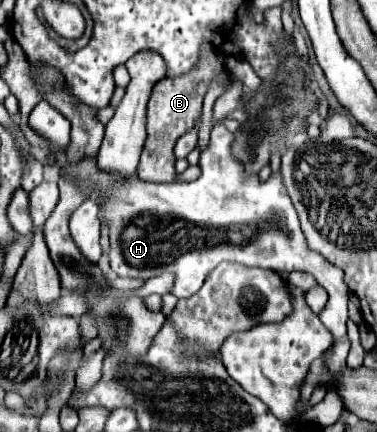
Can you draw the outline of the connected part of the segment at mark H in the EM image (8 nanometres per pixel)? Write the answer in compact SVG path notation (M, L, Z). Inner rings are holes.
M44 99L32 109L28 117L30 129L34 129L40 137L44 137L50 145L58 147L60 151L50 151L52 163L50 167L58 169L60 177L66 177L82 191L96 195L100 201L100 211L104 215L104 221L110 229L110 267L118 277L132 277L132 279L150 279L158 277L166 271L176 275L174 295L176 297L190 297L194 295L206 275L220 263L220 261L236 261L246 267L264 267L274 271L310 271L316 281L328 291L330 299L326 307L320 311L320 321L326 325L326 329L334 335L334 339L340 339L346 335L346 321L348 321L348 285L344 283L344 273L336 265L328 263L320 253L312 251L306 243L306 237L300 229L300 221L296 215L296 209L290 201L290 195L282 183L282 173L272 173L266 181L260 181L258 175L248 175L242 167L242 161L234 157L232 145L234 145L234 133L230 133L222 123L214 125L210 149L200 155L200 167L202 175L200 179L192 183L148 183L138 179L138 175L122 177L120 173L106 173L98 167L96 157L82 157L74 165L66 159L66 149L70 145L70 121L62 117L54 107L50 107Z

